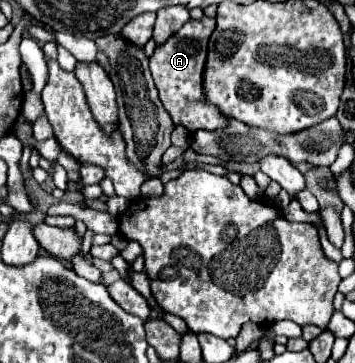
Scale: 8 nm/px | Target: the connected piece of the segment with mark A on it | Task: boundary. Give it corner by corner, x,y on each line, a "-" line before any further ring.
203,17
199,21
187,21
179,33
169,37
169,41
155,49
149,69
155,81
155,87
159,89
159,99
165,107
165,111
171,115
175,125
183,125
189,133
195,133
199,129
215,131
225,129
229,125
229,117
217,109
217,105
209,103
205,99
203,91
203,71
205,71
205,59
207,59
207,41
215,29
215,19

